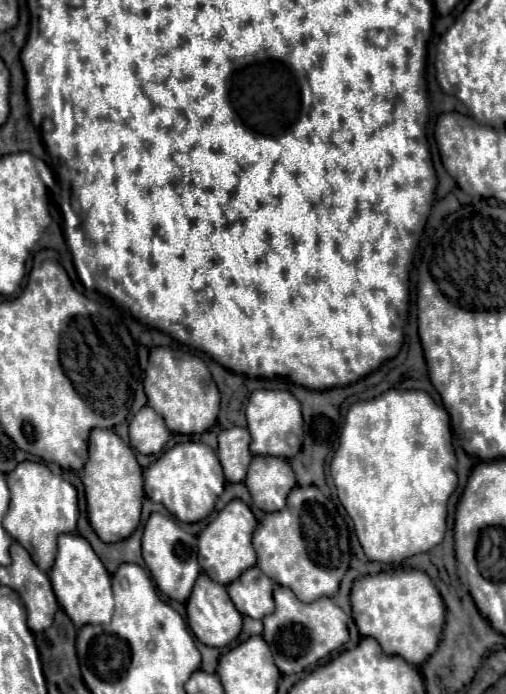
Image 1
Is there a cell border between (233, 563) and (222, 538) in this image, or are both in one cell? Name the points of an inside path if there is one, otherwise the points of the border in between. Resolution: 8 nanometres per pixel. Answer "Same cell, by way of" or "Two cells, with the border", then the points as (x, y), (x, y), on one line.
Same cell, by way of (229, 554)

